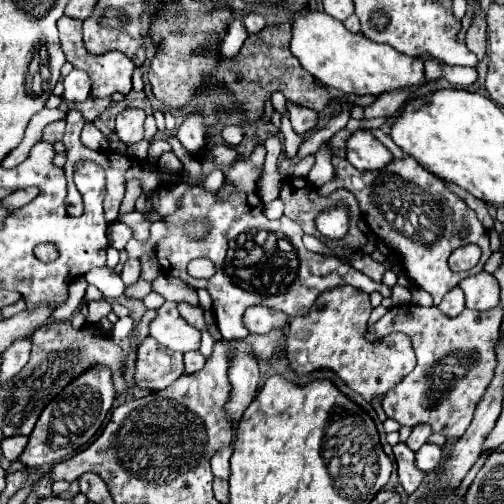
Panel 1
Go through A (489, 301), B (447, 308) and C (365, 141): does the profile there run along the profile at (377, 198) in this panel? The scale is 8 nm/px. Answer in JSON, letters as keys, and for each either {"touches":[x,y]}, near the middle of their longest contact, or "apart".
{"A":{"touches":[469,275]},"B":{"touches":[445,294]},"C":{"touches":[366,169]}}

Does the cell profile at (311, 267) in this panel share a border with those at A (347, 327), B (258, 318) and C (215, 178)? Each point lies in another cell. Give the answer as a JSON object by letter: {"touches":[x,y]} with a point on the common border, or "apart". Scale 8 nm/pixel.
{"A":{"touches":[330,289]},"B":{"touches":[264,306]},"C":{"touches":[207,190]}}

